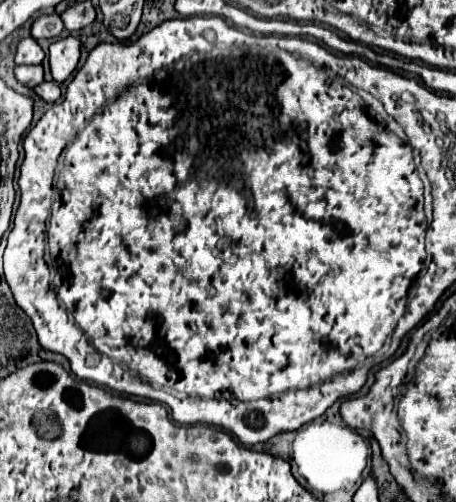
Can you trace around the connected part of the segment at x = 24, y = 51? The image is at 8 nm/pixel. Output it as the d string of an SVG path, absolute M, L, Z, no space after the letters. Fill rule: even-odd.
M28 37L20 41L16 51L16 65L38 65L42 63L42 59L44 59L44 51L36 43L36 39Z

